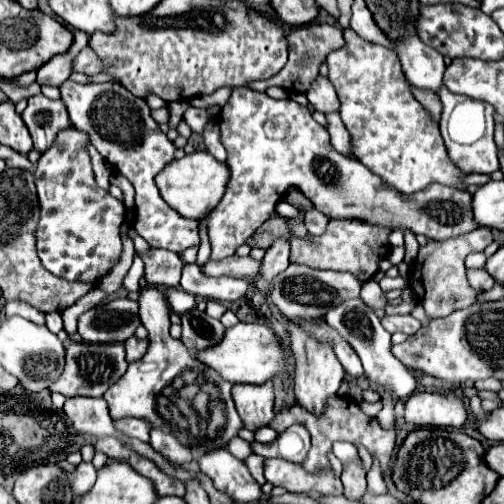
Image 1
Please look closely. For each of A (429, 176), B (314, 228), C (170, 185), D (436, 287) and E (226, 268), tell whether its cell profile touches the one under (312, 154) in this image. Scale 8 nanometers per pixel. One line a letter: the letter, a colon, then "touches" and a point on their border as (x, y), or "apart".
A: touches (395, 187)
B: touches (321, 212)
C: touches (224, 191)
D: touches (452, 237)
E: touches (223, 258)

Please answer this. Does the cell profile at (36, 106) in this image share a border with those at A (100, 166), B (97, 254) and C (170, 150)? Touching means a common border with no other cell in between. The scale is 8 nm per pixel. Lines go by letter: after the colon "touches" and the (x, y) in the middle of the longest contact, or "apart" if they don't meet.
A: apart
B: touches (55, 138)
C: touches (66, 110)

